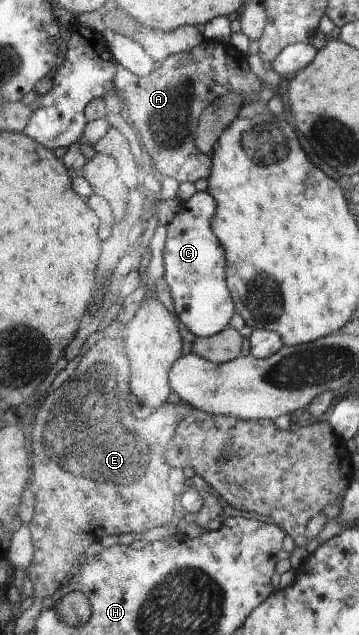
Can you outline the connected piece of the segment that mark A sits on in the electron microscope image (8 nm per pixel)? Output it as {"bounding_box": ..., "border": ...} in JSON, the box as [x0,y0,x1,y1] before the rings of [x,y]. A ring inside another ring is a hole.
{"bounding_box":[113,40,262,183],"border":[[[204,40],[189,53],[169,56],[159,69],[146,76],[134,76],[117,66],[113,84],[122,92],[122,104],[128,107],[128,122],[135,127],[141,147],[145,147],[164,177],[173,177],[178,183],[195,183],[208,179],[212,170],[212,158],[202,154],[196,146],[198,121],[203,110],[215,99],[227,92],[259,93],[262,81],[251,71],[248,56],[235,46]],[[189,57],[191,63],[187,64]]]}

